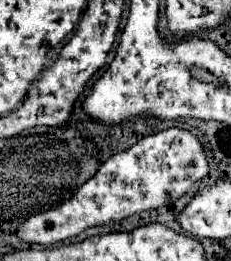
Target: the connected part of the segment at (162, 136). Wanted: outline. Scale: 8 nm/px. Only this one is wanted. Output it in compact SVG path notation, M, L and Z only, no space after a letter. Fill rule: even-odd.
M170 127L148 135L130 149L106 159L98 167L96 175L88 179L66 203L24 219L16 229L16 237L26 243L54 245L80 235L94 225L116 223L130 215L152 211L158 207L172 207L176 199L186 195L192 185L200 183L206 175L208 157L200 139L188 129Z

